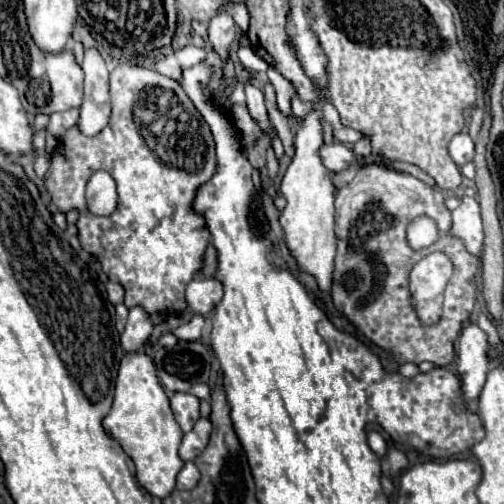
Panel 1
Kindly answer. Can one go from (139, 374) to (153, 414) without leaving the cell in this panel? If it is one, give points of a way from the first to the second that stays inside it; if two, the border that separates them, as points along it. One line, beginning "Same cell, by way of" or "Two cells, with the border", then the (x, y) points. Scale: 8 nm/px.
Same cell, by way of (140, 391)

